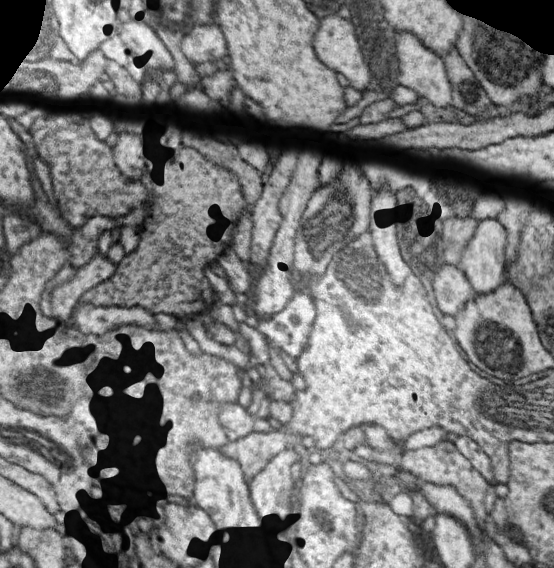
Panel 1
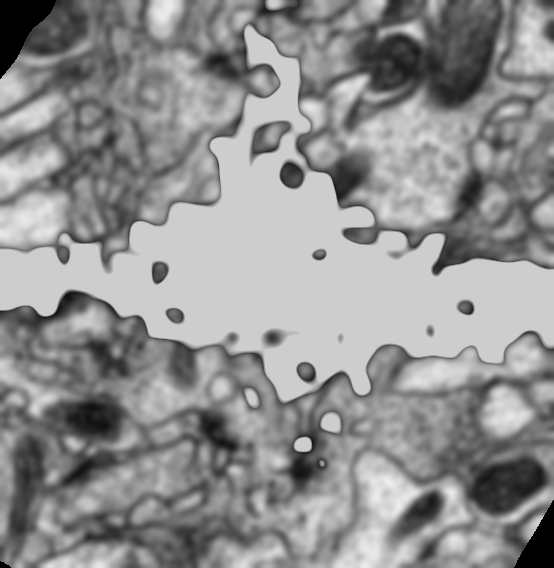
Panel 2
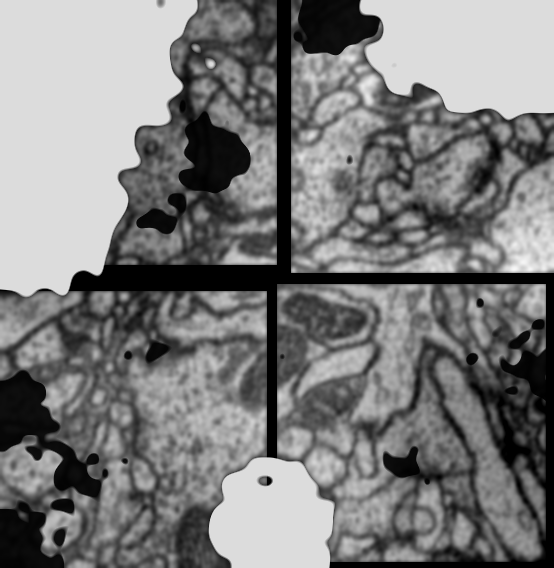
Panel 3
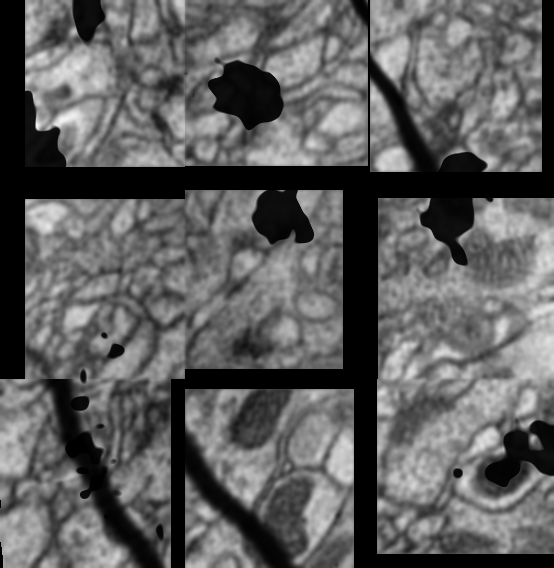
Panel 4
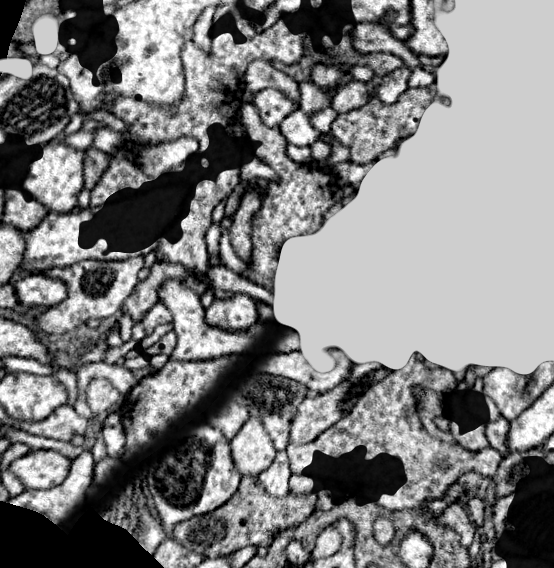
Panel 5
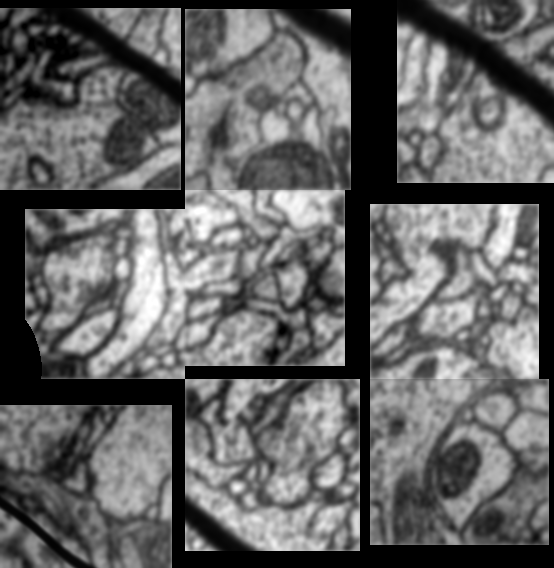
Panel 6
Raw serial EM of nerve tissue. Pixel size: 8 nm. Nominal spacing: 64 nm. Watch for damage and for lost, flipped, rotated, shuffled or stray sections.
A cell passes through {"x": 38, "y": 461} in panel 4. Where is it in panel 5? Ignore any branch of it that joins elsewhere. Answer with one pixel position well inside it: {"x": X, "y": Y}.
{"x": 94, "y": 160}

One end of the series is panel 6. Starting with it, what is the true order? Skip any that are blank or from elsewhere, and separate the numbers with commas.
6, 1, 3, 2, 5, 4

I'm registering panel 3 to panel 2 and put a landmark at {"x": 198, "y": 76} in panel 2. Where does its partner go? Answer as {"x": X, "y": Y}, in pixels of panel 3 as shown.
{"x": 438, "y": 450}

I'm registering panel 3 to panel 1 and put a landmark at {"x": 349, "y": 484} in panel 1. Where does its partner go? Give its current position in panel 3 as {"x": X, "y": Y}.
{"x": 77, "y": 412}

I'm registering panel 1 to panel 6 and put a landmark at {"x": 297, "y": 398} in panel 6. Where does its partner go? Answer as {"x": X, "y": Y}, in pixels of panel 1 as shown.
{"x": 49, "y": 172}

